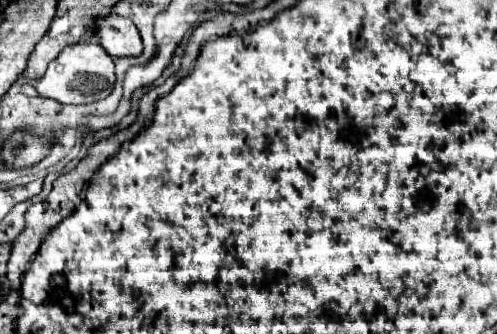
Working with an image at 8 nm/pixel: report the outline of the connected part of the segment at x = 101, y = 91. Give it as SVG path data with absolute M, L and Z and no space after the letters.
M98 44L66 46L56 60L50 62L46 74L34 82L40 96L66 104L88 104L106 98L114 88L114 60Z

